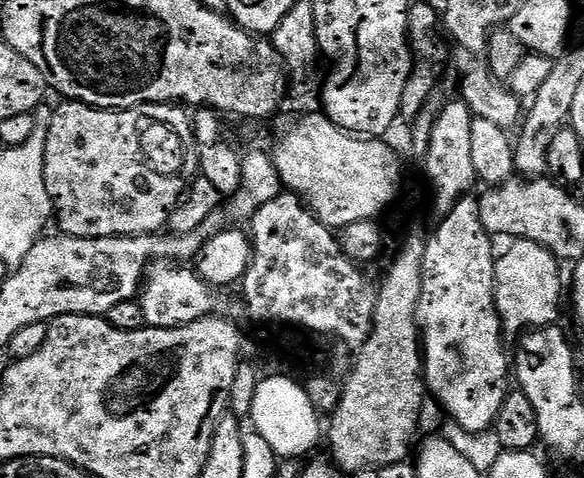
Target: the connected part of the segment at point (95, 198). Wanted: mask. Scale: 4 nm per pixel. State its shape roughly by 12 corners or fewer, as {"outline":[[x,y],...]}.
{"outline":[[57,109],[45,182],[71,237],[160,233],[196,148],[141,111]]}

